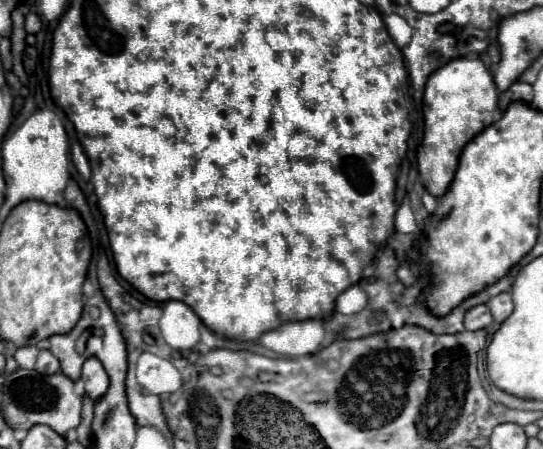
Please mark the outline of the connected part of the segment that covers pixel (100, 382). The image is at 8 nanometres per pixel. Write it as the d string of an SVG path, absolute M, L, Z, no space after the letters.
M89 357L83 365L83 375L81 379L85 381L85 391L97 399L101 397L101 393L105 393L109 389L109 377L101 365L101 361L97 357Z

